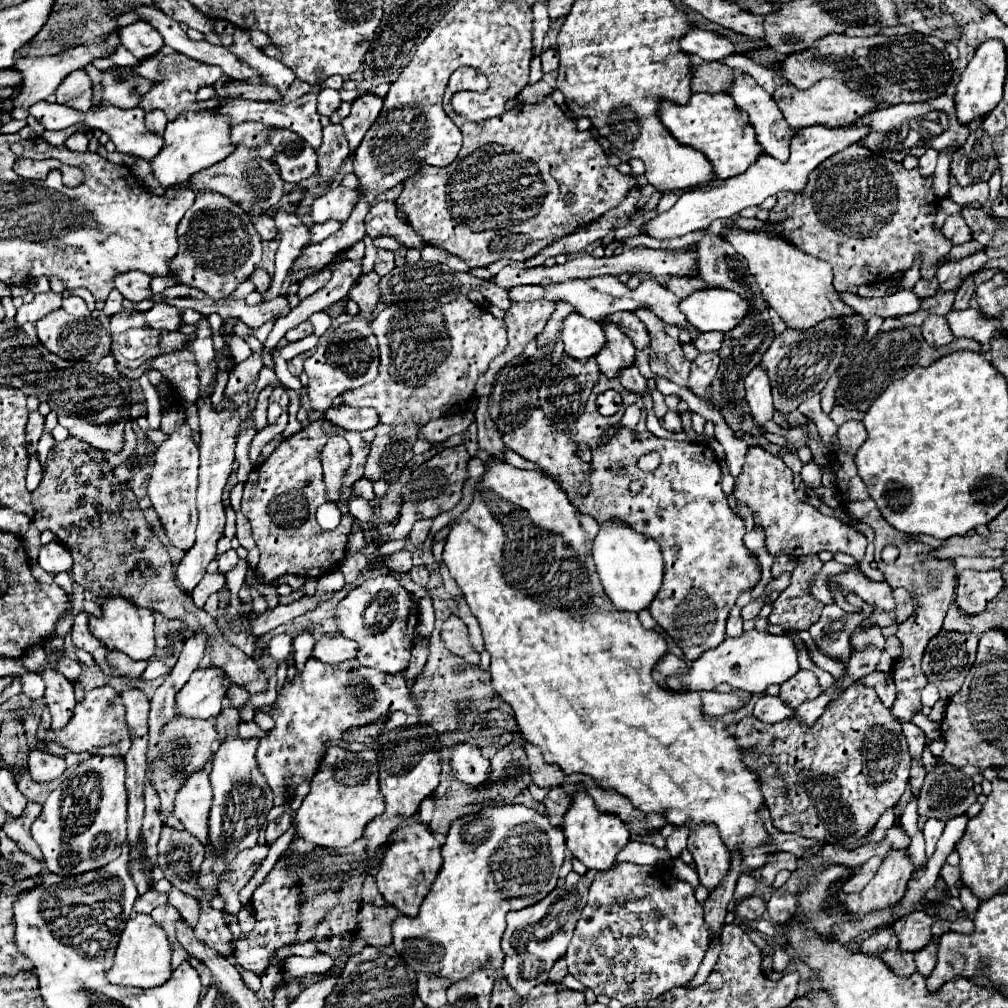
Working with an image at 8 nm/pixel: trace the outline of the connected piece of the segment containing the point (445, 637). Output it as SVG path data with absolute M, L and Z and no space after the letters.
M452 614L450 618L444 620L444 624L442 624L442 642L452 654L462 656L466 662L470 662L470 664L480 662L480 654L474 652L470 640L468 640L466 624L456 614Z

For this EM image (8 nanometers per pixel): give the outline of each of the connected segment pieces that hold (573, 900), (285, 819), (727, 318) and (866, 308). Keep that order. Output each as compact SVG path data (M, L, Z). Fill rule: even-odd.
M588 870L586 880L582 880L582 886L578 886L578 890L568 892L562 888L554 888L554 892L550 892L550 896L546 896L538 904L532 904L530 908L522 910L510 910L506 914L508 926L502 934L502 950L506 956L502 972L516 994L528 994L534 986L546 982L552 964L566 954L566 946L572 938L572 930L578 922L582 906L586 904L588 884L594 874L596 872Z
M282 814L280 818L268 822L268 826L266 826L266 842L272 844L276 838L280 838L290 828L290 824L292 824L292 816L290 814Z
M726 288L696 290L688 298L682 298L678 304L686 320L702 332L728 332L740 322L740 318L744 318L750 308L744 298Z
M838 292L838 296L864 320L870 320L872 316L882 316L882 318L902 316L916 312L920 308L920 300L914 292L894 292L882 298L862 298L858 294L846 294L846 292Z

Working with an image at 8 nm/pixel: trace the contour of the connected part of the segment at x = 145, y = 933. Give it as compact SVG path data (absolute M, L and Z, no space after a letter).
M132 914L132 918L126 922L126 928L120 936L114 964L110 972L106 972L106 978L110 984L118 986L138 986L138 988L154 988L164 984L170 978L172 966L170 966L170 946L166 940L166 932L152 920L150 914Z

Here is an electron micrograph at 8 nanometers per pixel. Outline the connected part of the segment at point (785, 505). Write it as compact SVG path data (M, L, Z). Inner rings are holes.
M750 448L746 452L742 474L736 478L736 500L748 504L756 514L756 524L764 528L766 548L772 556L788 555L798 558L818 554L822 550L846 552L858 560L864 556L868 544L866 536L850 524L840 522L836 516L824 516L818 512L818 508L800 502L794 490L790 468L782 462L782 458L762 448Z

